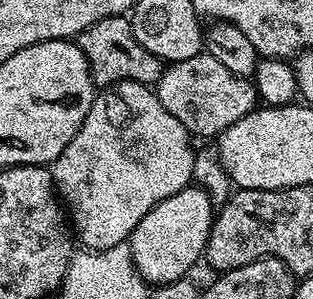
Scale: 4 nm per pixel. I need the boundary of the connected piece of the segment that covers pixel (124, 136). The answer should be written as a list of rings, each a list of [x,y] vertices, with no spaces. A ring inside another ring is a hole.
[[[116,82],[104,87],[94,97],[91,108],[87,112],[79,132],[71,140],[71,144],[67,144],[67,148],[63,148],[63,152],[51,164],[53,184],[64,209],[67,211],[67,218],[71,223],[71,230],[76,241],[87,250],[106,250],[107,248],[128,243],[131,232],[135,232],[135,224],[139,224],[139,220],[143,220],[143,216],[147,216],[147,212],[151,212],[151,208],[155,208],[155,204],[167,200],[167,196],[175,196],[175,192],[179,192],[193,182],[195,149],[193,150],[193,146],[189,141],[191,141],[189,130],[183,128],[183,124],[179,124],[179,120],[175,120],[175,116],[171,116],[171,112],[167,112],[167,108],[163,108],[163,104],[159,104],[156,93],[150,87],[138,82]]]

